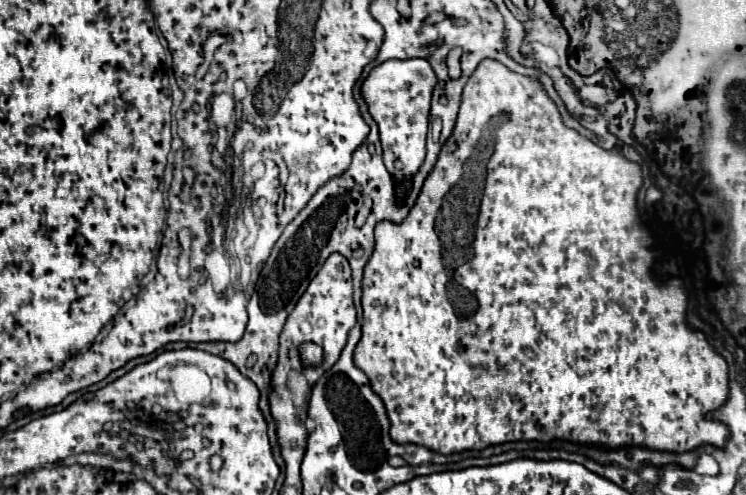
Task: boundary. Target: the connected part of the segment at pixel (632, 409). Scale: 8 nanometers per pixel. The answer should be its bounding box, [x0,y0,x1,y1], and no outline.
[354,59,730,455]

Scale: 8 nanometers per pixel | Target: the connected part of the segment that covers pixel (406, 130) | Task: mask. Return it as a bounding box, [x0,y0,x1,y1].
[362,57,432,203]

